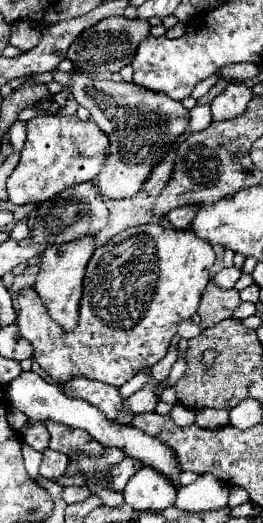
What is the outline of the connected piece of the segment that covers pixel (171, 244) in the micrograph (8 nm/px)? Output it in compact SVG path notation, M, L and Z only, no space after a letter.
M154 223L130 227L114 235L104 247L98 247L88 261L84 295L80 303L80 319L74 331L64 333L52 319L46 319L46 309L42 307L40 297L34 289L20 291L16 325L20 329L20 335L32 341L34 359L54 381L64 383L74 375L86 375L88 379L96 379L102 383L124 385L140 369L158 363L166 355L170 339L178 333L178 325L198 311L200 295L210 281L210 267L214 265L214 259L216 257L212 245L198 239L192 231L166 229Z

